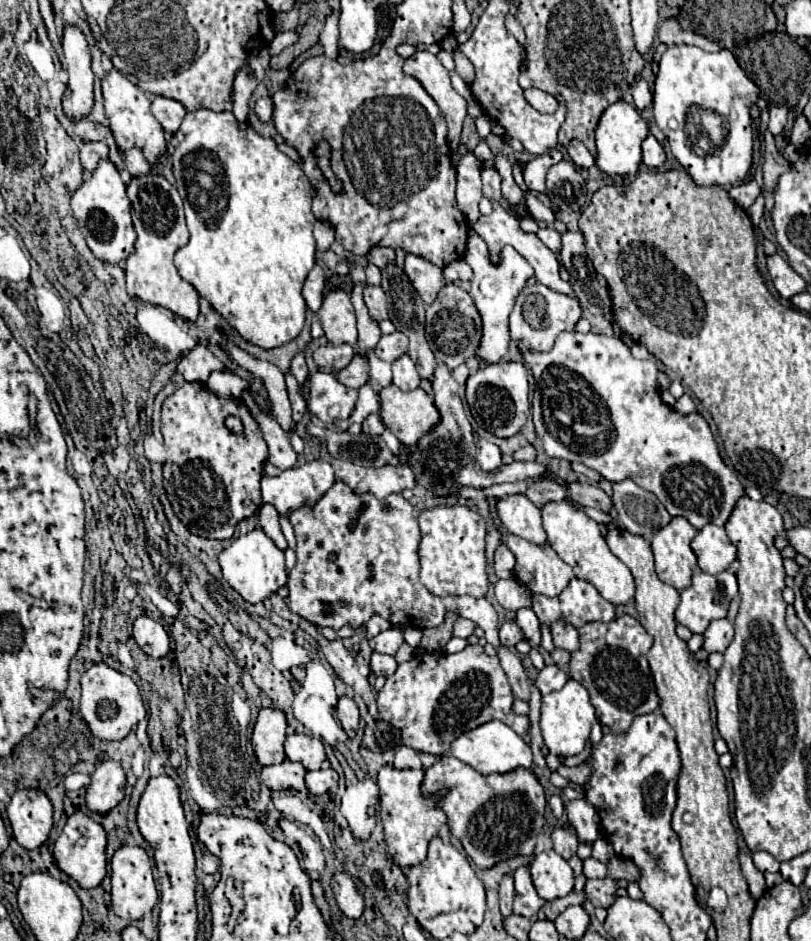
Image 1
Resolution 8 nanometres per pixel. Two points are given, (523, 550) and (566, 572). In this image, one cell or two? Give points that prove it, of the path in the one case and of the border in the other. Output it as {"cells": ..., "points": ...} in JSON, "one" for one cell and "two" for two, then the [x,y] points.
{"cells":"one","points":[[555,569]]}

